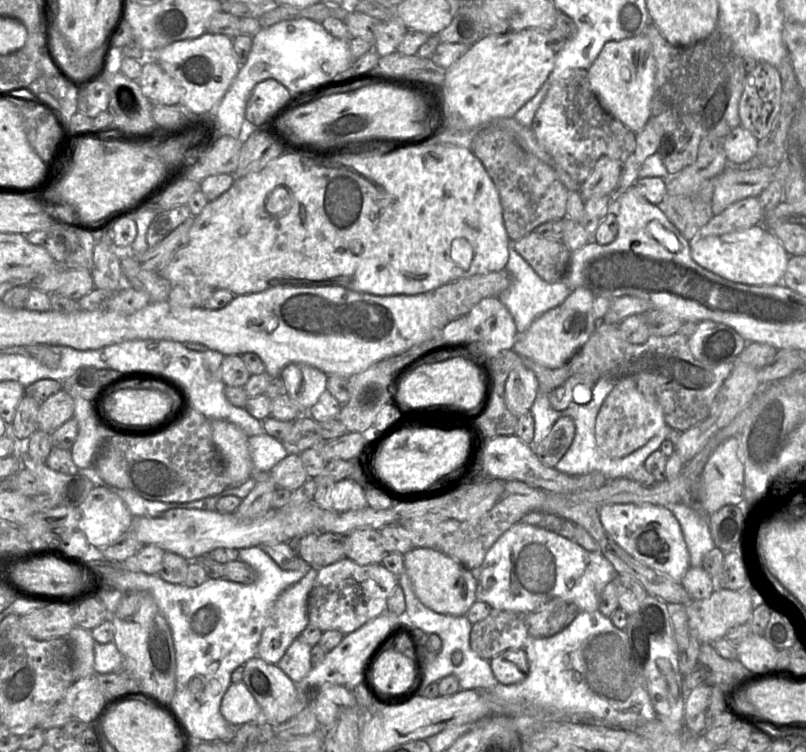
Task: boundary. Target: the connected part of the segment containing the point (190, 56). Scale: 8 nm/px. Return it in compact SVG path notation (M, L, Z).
M208 32L198 38L173 42L155 52L154 59L183 88L181 105L192 115L213 115L240 68L232 38Z

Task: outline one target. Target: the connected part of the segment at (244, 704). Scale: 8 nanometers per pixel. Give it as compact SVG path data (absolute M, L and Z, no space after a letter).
M244 682L230 684L221 700L220 712L232 727L253 722L268 723Z

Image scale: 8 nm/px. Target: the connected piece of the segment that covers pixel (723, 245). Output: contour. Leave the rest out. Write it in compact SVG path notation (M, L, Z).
M763 224L690 242L691 256L699 266L731 282L750 286L782 283L790 258L783 245Z

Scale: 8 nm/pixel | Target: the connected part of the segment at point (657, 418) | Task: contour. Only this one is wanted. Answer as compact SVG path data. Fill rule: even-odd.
M637 388L614 389L603 402L596 418L596 445L606 457L622 458L644 446L665 425L662 408L657 401L647 400Z

